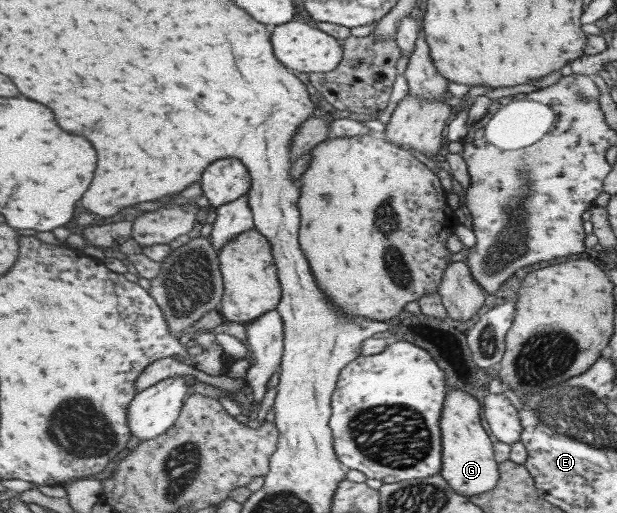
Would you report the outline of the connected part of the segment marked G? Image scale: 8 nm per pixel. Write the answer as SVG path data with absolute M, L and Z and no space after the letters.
M445 386L445 398L440 410L438 427L441 433L441 466L438 474L449 482L450 488L469 497L490 492L499 478L497 462L492 452L492 442L480 425L480 404L468 392Z

